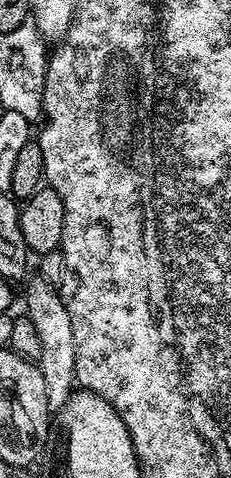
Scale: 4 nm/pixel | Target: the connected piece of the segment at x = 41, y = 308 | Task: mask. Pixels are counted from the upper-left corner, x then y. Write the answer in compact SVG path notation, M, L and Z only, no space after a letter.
M36 276L27 283L27 286L28 291L24 294L24 306L28 309L25 310L26 317L30 320L30 324L34 324L34 329L38 332L38 340L42 343L42 356L38 365L42 372L42 380L46 380L48 409L55 412L62 408L62 404L66 404L66 400L77 385L74 328L70 328L70 312L66 312L66 304L60 298L57 287L53 283Z

